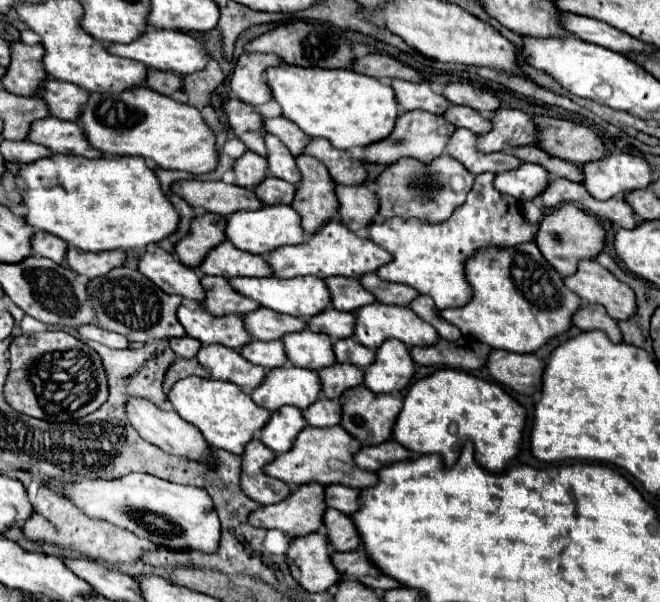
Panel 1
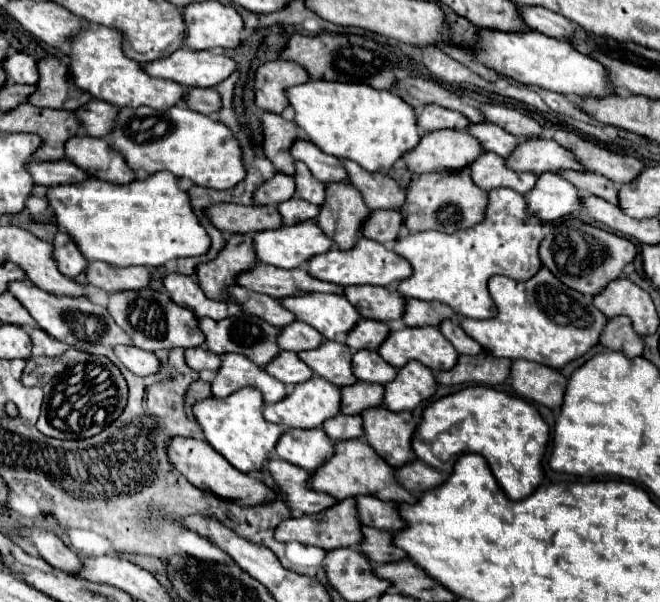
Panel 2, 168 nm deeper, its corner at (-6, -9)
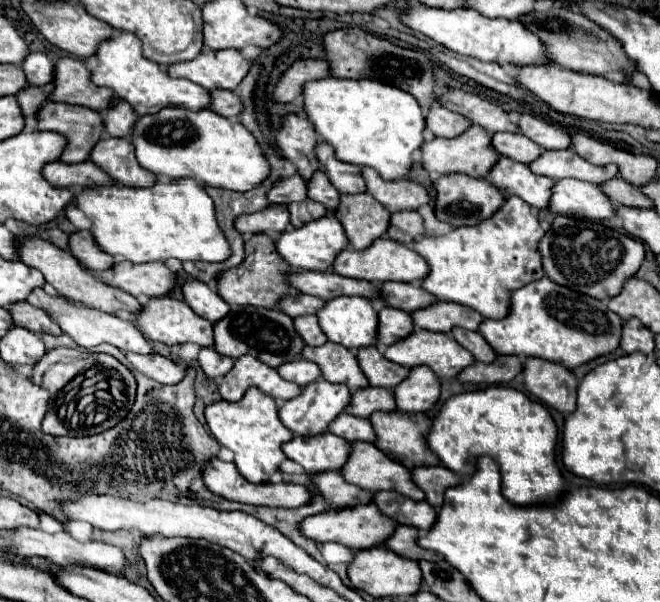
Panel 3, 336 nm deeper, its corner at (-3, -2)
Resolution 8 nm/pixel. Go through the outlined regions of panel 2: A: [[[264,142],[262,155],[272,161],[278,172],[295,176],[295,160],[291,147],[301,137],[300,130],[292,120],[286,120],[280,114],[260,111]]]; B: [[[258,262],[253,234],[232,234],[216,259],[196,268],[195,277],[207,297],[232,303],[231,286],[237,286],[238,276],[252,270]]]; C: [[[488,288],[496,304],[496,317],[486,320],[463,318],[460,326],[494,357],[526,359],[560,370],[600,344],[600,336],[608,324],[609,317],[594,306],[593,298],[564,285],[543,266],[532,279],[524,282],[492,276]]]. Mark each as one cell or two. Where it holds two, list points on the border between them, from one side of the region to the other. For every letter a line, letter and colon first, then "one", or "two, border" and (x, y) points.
A: one
B: one
C: one

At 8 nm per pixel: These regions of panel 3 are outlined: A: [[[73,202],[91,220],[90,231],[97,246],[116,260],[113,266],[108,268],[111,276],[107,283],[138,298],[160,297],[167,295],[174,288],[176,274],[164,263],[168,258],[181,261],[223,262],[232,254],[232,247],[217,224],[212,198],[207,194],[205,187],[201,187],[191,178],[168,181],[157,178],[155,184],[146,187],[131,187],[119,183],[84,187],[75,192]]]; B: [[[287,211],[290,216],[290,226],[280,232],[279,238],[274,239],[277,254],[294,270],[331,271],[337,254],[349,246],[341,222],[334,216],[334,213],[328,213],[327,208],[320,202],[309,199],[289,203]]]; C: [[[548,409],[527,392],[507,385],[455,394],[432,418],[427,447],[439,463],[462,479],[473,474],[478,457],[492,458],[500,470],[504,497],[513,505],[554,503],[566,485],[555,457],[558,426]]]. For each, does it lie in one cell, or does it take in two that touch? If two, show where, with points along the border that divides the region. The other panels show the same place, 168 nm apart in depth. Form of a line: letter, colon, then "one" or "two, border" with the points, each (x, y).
A: two, border (116, 261), (127, 260), (135, 263), (153, 260), (163, 261)
B: two, border (328, 213), (306, 221), (297, 227), (290, 226)
C: one

